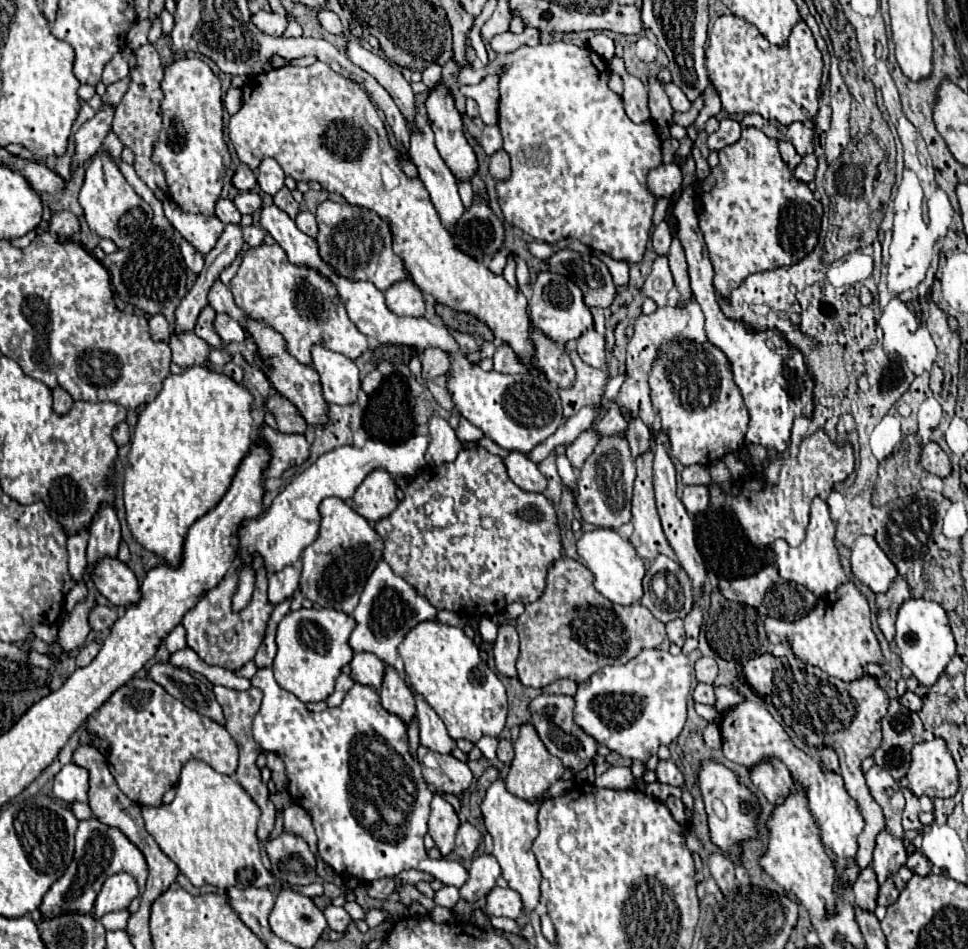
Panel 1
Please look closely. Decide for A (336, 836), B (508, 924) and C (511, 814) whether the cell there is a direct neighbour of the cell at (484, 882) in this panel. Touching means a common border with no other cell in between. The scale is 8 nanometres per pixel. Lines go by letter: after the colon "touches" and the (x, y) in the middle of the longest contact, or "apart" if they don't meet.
A: touches (465, 880)
B: apart
C: touches (497, 862)

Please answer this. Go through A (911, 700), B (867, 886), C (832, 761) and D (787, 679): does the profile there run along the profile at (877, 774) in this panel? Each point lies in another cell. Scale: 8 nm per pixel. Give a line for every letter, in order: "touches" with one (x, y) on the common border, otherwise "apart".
A: apart
B: apart
C: apart
D: touches (875, 800)

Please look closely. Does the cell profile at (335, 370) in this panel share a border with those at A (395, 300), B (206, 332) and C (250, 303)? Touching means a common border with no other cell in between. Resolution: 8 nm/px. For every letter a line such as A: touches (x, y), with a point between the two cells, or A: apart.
A: apart
B: apart
C: touches (328, 349)

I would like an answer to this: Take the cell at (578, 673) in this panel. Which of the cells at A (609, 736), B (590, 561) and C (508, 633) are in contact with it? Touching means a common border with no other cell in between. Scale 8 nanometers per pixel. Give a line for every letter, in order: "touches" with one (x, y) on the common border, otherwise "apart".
A: touches (617, 664)
B: touches (600, 591)
C: touches (518, 649)

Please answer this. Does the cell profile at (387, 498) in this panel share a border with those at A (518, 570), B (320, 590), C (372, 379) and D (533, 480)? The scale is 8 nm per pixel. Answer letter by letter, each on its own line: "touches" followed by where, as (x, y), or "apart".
A: touches (390, 513)
B: touches (357, 512)
C: apart
D: apart

